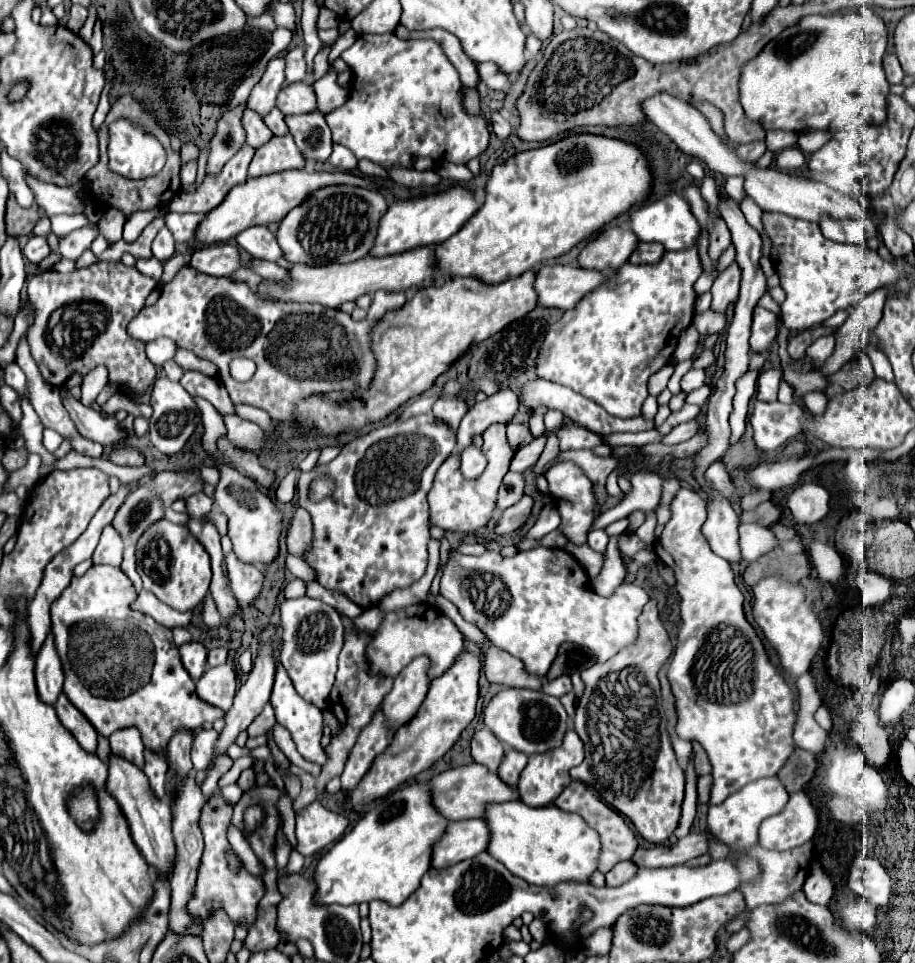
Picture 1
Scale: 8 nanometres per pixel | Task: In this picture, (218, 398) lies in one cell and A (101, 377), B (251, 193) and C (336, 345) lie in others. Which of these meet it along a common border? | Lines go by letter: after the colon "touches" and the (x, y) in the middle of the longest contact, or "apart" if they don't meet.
A: apart
B: apart
C: touches (226, 389)

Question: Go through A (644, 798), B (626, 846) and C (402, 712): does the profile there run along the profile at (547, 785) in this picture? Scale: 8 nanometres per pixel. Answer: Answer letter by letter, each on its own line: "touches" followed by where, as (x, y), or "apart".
A: touches (583, 752)
B: touches (561, 791)
C: apart

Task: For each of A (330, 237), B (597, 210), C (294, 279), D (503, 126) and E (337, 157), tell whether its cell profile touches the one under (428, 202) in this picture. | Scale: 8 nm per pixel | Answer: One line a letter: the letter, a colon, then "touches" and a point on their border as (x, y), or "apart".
A: touches (377, 229)
B: touches (460, 228)
C: touches (402, 252)
D: apart
E: apart

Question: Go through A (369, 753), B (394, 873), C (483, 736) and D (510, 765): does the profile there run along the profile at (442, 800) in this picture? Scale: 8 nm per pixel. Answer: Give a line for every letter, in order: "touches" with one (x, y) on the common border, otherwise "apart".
A: apart
B: touches (434, 806)
C: touches (486, 767)
D: touches (504, 781)

